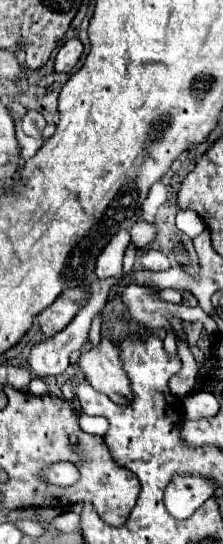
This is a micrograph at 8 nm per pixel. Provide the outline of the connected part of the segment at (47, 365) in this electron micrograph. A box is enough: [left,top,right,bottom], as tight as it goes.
[29,279,115,377]

